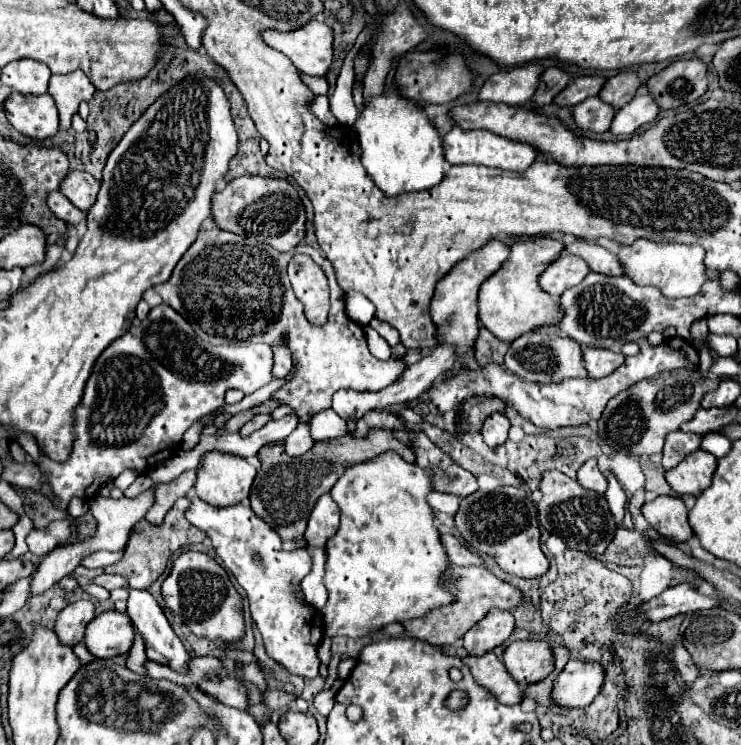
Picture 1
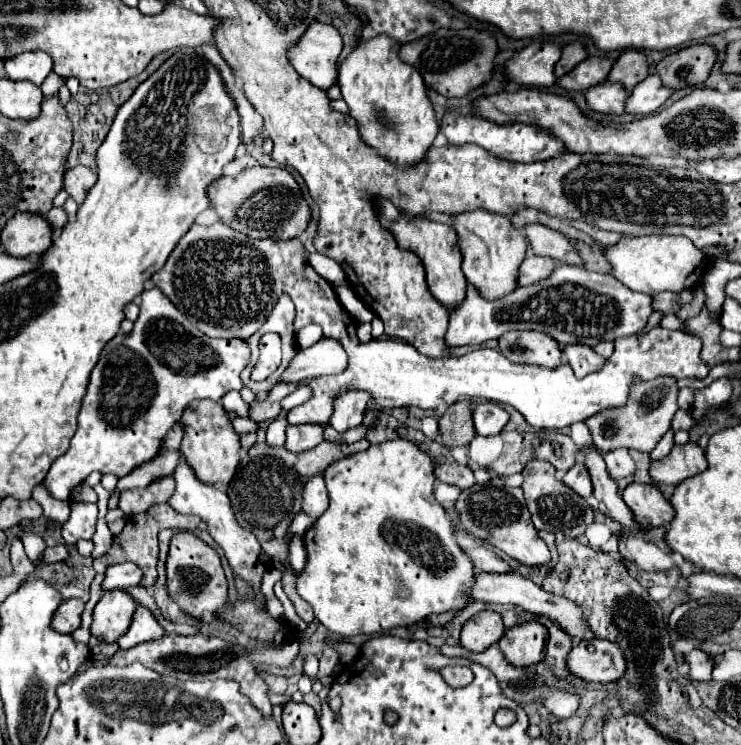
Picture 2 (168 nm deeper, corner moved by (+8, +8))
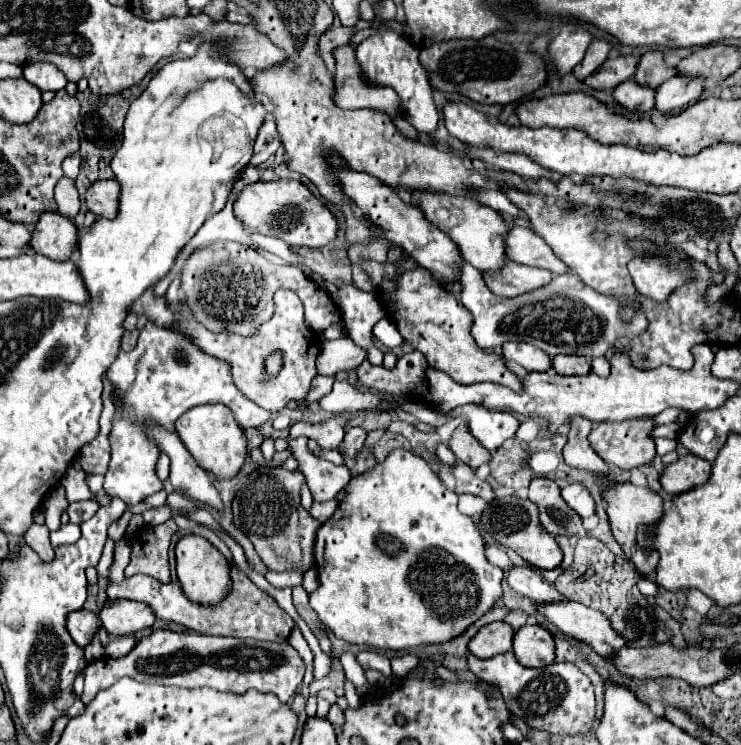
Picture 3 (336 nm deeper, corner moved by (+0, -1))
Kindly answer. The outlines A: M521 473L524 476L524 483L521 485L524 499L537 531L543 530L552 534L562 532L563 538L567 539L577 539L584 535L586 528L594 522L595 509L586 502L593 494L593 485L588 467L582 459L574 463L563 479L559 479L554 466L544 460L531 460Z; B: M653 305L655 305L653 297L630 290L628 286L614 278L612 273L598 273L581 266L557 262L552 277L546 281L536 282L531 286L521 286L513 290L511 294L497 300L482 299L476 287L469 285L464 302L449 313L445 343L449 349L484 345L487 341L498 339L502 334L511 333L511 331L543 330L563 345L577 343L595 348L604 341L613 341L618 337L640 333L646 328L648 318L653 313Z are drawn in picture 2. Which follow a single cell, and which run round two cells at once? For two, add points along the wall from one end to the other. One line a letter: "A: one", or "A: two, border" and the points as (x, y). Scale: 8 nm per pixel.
A: two, border (563, 479), (571, 489), (586, 498)
B: one

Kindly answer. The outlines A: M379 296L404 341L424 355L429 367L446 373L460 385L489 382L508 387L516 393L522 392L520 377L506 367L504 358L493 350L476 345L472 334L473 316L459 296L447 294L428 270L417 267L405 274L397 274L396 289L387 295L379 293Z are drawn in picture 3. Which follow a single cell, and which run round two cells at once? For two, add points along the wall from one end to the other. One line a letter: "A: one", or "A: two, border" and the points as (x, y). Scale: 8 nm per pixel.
A: one

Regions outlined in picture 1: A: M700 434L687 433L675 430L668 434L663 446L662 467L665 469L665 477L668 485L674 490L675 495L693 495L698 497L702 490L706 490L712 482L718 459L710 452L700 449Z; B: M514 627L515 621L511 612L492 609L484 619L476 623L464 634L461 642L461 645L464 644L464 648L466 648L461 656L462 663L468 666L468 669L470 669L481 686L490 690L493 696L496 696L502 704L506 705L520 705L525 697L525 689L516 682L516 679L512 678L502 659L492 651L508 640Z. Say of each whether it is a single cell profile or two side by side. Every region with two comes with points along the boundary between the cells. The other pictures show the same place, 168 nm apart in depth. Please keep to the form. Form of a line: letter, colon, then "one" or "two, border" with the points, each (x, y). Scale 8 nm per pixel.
A: two, border (699, 449), (688, 453), (673, 467), (665, 471)
B: two, border (491, 651), (482, 655), (464, 654)

